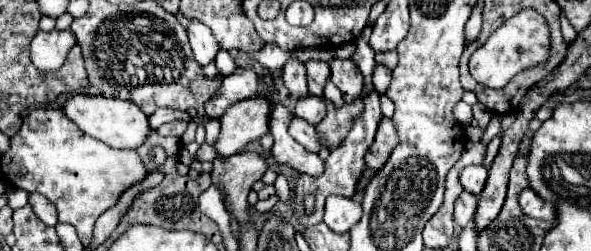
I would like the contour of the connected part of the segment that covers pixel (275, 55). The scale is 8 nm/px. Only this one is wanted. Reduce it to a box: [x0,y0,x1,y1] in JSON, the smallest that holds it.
[250,44,290,70]

